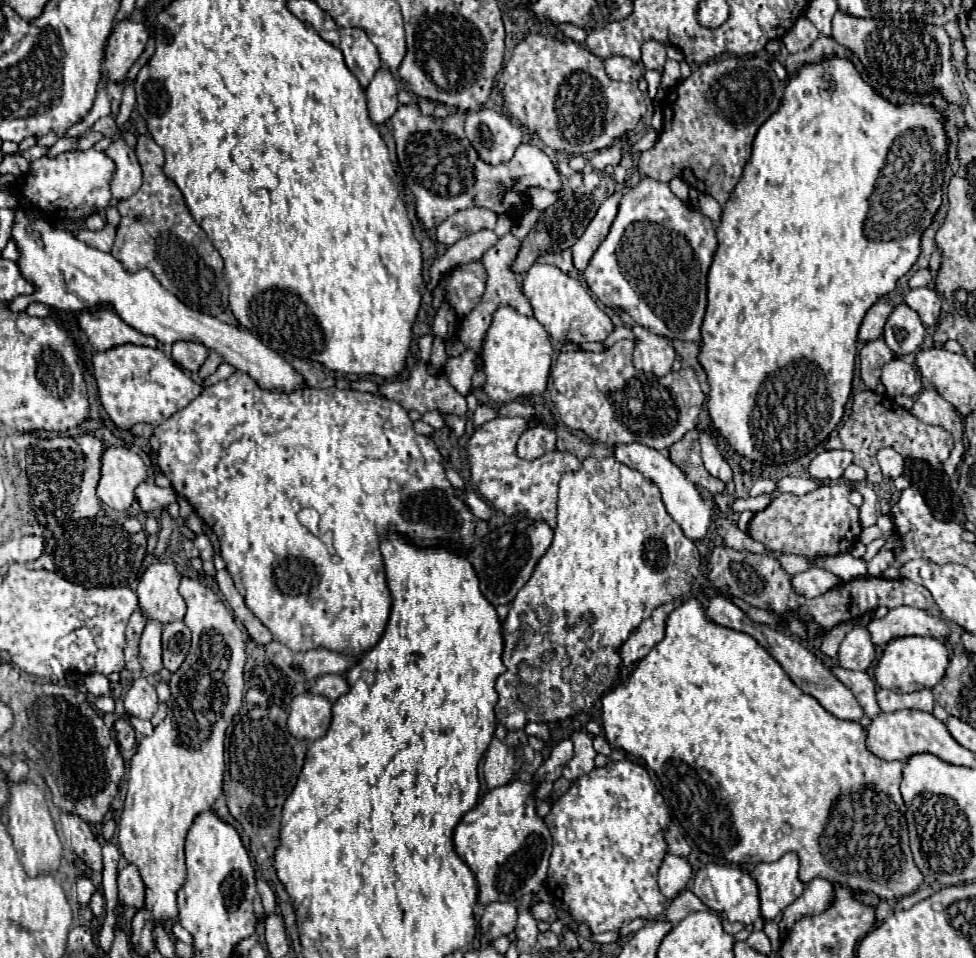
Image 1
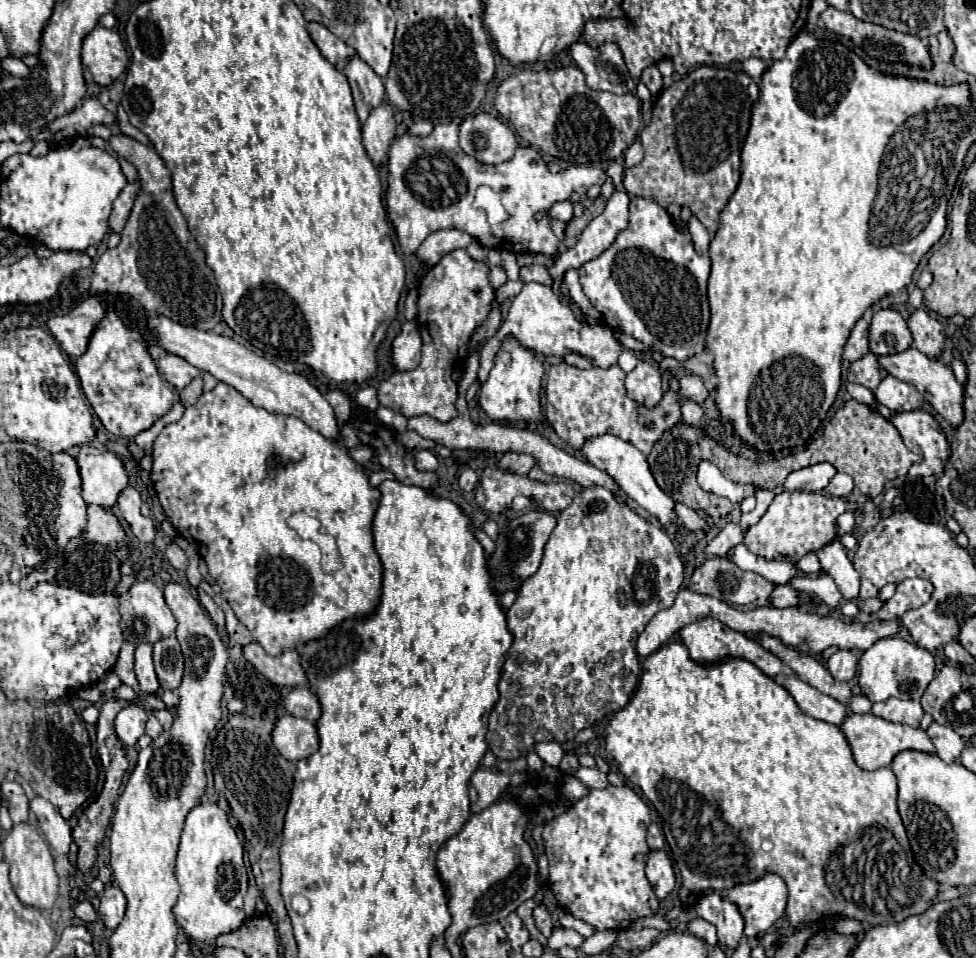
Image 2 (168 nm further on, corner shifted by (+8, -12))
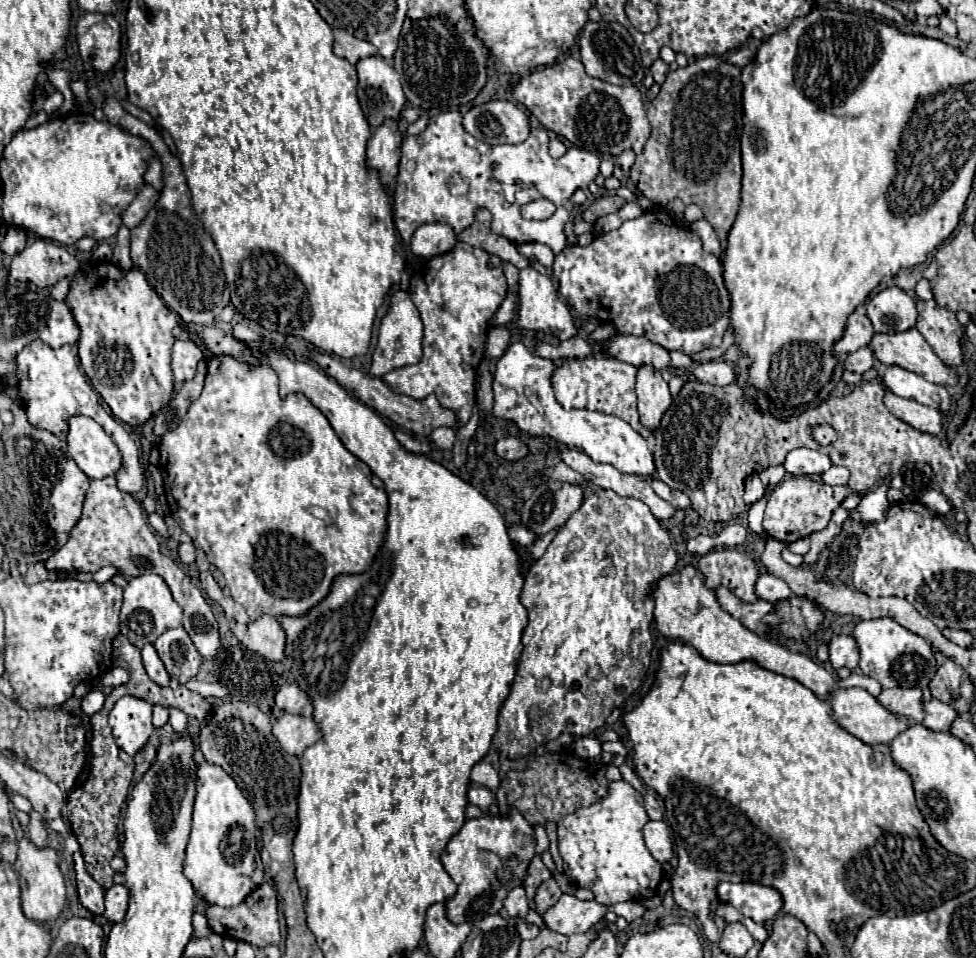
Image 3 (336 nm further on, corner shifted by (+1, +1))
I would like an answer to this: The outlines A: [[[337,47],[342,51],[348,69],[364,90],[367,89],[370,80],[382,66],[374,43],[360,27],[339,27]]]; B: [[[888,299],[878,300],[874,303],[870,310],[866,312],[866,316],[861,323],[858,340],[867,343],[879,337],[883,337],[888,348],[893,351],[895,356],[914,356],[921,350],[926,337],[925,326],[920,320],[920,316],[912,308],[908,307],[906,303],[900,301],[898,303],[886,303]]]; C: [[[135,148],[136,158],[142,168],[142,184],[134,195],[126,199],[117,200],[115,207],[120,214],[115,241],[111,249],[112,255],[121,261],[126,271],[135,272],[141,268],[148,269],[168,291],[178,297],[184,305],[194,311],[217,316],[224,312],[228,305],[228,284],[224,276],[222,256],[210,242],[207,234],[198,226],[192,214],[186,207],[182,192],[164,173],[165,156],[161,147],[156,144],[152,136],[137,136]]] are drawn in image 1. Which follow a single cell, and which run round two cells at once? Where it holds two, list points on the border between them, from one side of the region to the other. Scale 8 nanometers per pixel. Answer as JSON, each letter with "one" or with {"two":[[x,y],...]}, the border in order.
{"A":"one","B":{"two":[[896,303],[883,326],[883,336]]},"C":"one"}

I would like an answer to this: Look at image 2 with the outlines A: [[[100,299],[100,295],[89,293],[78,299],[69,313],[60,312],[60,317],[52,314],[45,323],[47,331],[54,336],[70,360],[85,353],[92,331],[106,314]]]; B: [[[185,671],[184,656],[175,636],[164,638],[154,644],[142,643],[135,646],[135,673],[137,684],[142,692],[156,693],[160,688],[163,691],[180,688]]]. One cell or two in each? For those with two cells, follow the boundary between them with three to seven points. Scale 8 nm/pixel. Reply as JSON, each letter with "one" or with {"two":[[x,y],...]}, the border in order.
{"A":"one","B":{"two":[[153,644],[152,664],[158,684],[161,687]]}}

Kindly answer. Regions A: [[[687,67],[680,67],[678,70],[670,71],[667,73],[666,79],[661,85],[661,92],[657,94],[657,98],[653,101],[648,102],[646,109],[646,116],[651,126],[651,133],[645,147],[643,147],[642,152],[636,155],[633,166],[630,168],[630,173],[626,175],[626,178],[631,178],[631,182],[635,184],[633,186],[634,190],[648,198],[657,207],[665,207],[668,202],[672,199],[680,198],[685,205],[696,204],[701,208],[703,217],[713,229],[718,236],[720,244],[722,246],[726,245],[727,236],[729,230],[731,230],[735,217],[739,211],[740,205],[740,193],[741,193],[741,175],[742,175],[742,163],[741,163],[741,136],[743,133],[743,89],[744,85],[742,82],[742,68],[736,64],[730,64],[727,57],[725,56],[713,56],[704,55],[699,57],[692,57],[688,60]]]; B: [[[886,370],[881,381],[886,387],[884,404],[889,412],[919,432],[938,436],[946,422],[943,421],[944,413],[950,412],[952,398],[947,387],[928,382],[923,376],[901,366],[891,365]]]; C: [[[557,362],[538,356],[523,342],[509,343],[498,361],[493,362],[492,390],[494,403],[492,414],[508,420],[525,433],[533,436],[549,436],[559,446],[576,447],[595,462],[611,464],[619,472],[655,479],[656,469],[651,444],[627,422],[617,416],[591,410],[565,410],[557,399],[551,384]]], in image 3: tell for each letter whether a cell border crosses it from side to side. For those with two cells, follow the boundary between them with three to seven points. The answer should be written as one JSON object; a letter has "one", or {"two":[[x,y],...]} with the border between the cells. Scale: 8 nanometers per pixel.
{"A":"one","B":{"two":[[886,389],[889,389],[896,395],[916,399],[920,403],[944,412]]},"C":"one"}

